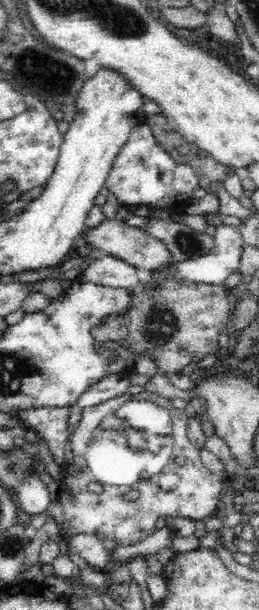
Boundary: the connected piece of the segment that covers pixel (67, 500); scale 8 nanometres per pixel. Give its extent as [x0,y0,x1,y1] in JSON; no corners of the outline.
[59,391,223,546]

